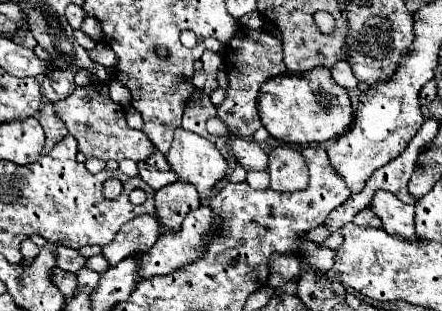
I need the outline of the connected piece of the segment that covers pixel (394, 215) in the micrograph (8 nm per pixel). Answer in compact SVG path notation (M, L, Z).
M376 191L372 199L372 209L382 219L384 229L398 237L408 241L418 241L418 233L414 231L414 207L402 203L396 195L388 191Z

